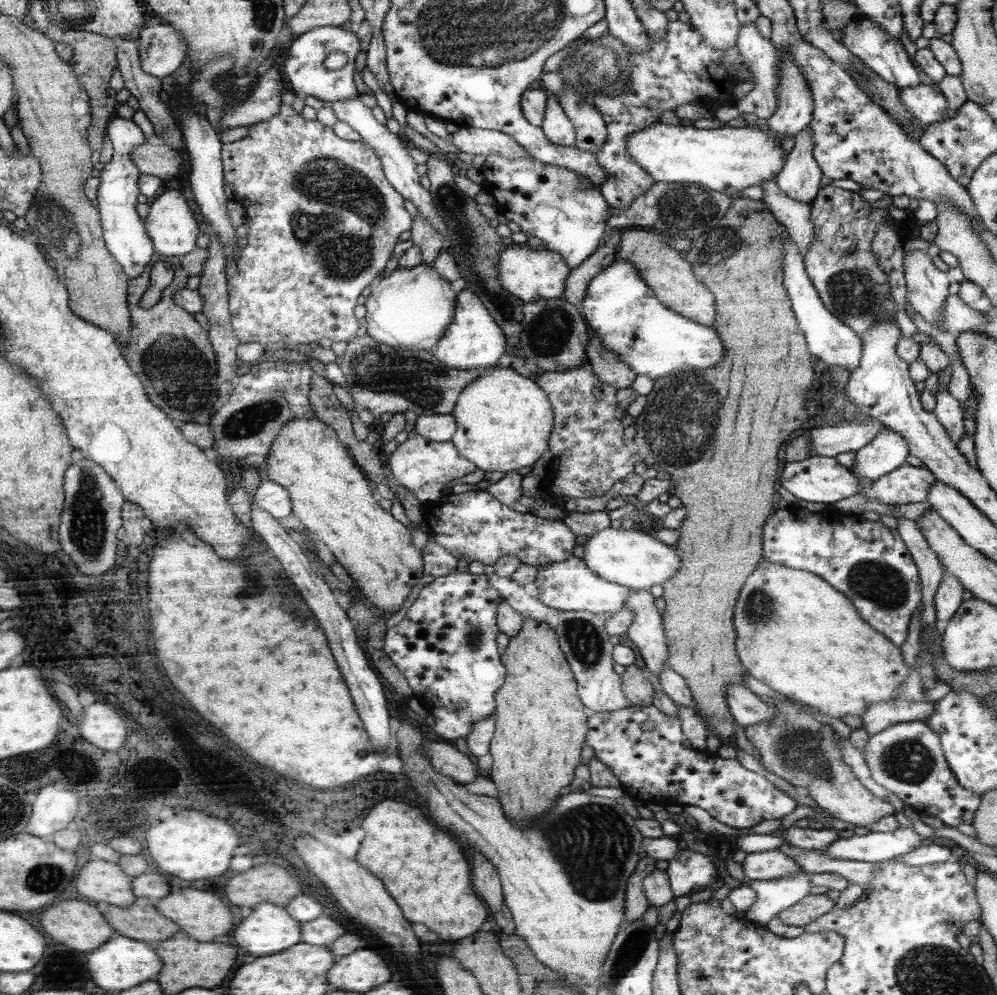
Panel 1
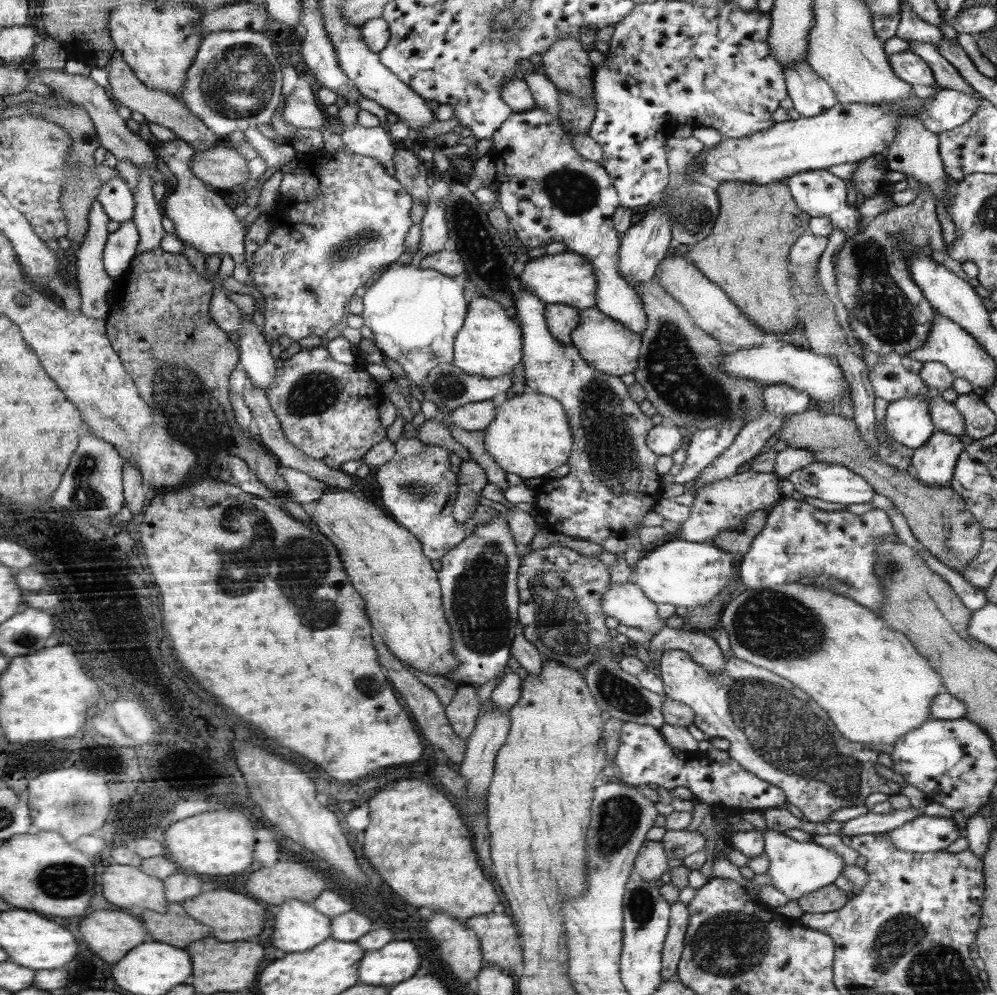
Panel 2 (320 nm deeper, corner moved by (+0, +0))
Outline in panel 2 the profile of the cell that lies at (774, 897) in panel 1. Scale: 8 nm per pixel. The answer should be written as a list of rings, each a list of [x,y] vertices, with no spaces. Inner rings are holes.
[[[749,811],[745,814],[746,820],[754,826],[754,830],[761,832],[764,839],[764,849],[770,861],[767,874],[772,878],[772,886],[781,890],[788,900],[798,900],[802,895],[832,884],[840,874],[843,874],[845,863],[842,856],[824,848],[814,842],[798,842],[784,833],[772,830],[766,824],[762,811]]]

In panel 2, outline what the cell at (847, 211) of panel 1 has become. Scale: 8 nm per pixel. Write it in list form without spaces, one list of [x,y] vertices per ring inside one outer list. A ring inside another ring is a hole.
[[[926,185],[920,186],[919,192],[917,194],[916,199],[909,203],[908,205],[904,206],[898,206],[894,205],[890,210],[887,210],[886,212],[883,212],[882,214],[878,214],[876,218],[870,223],[867,223],[863,227],[863,231],[859,232],[856,236],[853,236],[853,238],[850,238],[846,240],[842,247],[836,251],[836,258],[837,262],[834,262],[835,264],[835,272],[836,272],[836,278],[838,278],[837,285],[838,285],[838,296],[840,297],[840,300],[844,304],[845,308],[848,310],[848,320],[850,323],[850,328],[852,332],[854,333],[854,336],[857,340],[860,340],[862,344],[865,344],[868,346],[868,349],[874,353],[877,353],[878,355],[886,356],[888,354],[892,354],[892,352],[896,354],[900,354],[901,356],[910,354],[914,350],[922,347],[926,343],[926,339],[930,337],[930,329],[932,329],[932,323],[934,323],[934,310],[932,309],[932,305],[924,299],[924,295],[922,294],[922,291],[918,286],[915,285],[915,283],[912,280],[912,277],[910,276],[910,271],[908,270],[908,261],[907,258],[916,251],[921,251],[923,246],[928,244],[928,242],[931,242],[931,247],[933,250],[933,253],[931,256],[934,260],[937,260],[940,264],[943,264],[944,267],[946,267],[949,271],[955,272],[958,276],[961,276],[970,286],[980,286],[979,280],[977,278],[971,278],[964,272],[962,269],[963,262],[960,262],[959,260],[954,260],[947,251],[947,244],[944,243],[944,236],[942,235],[942,227],[940,226],[940,221],[938,221],[938,217],[936,217],[936,199],[934,196],[934,193],[931,191],[930,187],[927,187]]]

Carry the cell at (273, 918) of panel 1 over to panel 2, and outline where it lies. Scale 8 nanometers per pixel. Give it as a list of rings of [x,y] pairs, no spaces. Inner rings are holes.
[[[288,900],[280,906],[280,910],[274,914],[274,934],[272,944],[276,948],[284,948],[286,952],[304,952],[310,948],[324,943],[332,935],[332,917],[326,913],[318,912],[317,908],[309,901]]]

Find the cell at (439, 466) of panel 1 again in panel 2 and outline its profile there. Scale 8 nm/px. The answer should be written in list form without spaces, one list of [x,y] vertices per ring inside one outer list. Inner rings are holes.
[[[424,445],[428,449],[425,453],[410,457],[395,453],[386,464],[378,467],[376,480],[380,484],[383,506],[389,509],[390,516],[421,541],[427,557],[440,560],[457,544],[464,542],[468,534],[453,517],[453,507],[457,502],[457,478],[448,458],[450,450],[438,445]]]

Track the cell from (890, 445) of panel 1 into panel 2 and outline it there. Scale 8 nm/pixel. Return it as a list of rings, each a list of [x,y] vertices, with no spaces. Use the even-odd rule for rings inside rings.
[[[918,395],[891,402],[884,420],[887,436],[907,448],[921,448],[934,435],[929,404]]]

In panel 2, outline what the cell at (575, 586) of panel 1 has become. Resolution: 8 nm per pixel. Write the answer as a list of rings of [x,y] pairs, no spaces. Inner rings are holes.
[[[627,582],[627,584],[610,585],[608,591],[601,594],[601,605],[606,613],[617,618],[620,624],[639,628],[642,632],[658,634],[664,627],[666,621],[660,615],[660,607],[653,600],[650,600],[646,592],[636,584]]]

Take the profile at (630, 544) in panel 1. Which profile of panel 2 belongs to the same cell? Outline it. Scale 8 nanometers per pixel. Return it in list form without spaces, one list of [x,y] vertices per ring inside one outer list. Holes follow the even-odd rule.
[[[686,540],[668,541],[660,546],[651,546],[643,552],[638,559],[636,568],[631,569],[636,572],[636,585],[644,590],[650,600],[660,606],[661,604],[673,604],[674,606],[686,606],[686,608],[702,607],[712,599],[716,599],[722,591],[734,584],[738,577],[738,562],[734,555],[726,552],[725,549],[718,548],[711,541],[706,542],[686,542]]]

